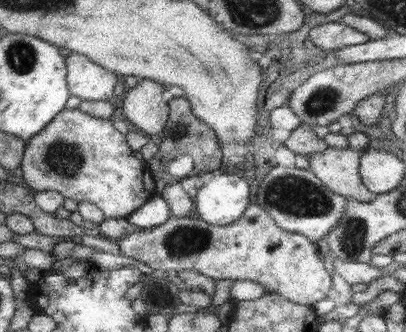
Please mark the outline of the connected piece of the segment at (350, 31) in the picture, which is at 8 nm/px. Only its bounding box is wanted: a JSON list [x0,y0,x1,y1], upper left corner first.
[308,22,369,52]

